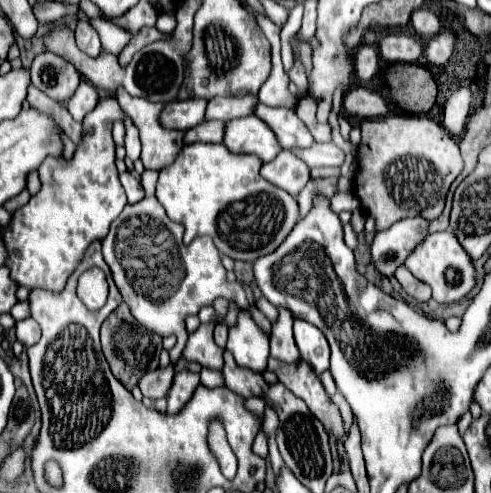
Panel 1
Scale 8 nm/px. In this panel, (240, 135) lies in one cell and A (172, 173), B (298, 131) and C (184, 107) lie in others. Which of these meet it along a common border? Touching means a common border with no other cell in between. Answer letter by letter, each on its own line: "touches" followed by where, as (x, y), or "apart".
A: touches (241, 153)
B: touches (269, 128)
C: apart

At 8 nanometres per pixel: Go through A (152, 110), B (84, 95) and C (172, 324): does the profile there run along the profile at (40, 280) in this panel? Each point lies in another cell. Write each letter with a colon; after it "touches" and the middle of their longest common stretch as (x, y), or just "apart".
A: touches (119, 105)
B: touches (90, 112)
C: touches (112, 222)

